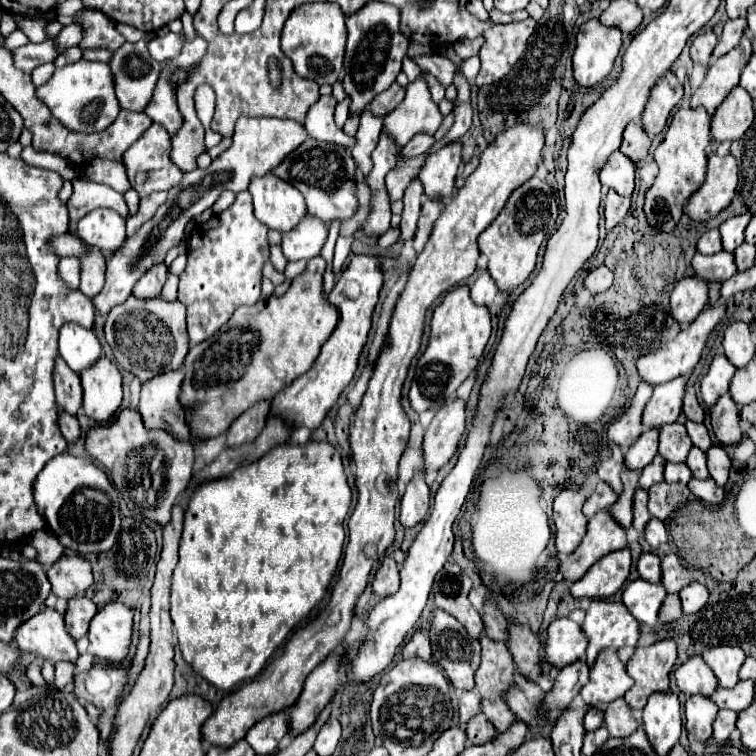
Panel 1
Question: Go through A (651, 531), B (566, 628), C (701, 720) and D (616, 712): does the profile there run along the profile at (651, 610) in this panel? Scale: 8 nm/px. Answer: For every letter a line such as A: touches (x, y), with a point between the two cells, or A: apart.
A: apart
B: apart
C: apart
D: apart

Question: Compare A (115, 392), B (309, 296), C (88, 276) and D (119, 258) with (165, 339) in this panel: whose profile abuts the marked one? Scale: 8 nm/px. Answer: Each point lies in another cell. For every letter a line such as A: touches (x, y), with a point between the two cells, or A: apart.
A: touches (119, 367)
B: touches (185, 356)
C: apart
D: touches (116, 305)

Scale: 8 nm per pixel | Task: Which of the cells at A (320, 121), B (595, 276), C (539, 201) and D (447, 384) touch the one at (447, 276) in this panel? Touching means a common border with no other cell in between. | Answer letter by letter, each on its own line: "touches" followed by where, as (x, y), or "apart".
A: apart
B: apart
C: touches (499, 212)
D: touches (452, 287)

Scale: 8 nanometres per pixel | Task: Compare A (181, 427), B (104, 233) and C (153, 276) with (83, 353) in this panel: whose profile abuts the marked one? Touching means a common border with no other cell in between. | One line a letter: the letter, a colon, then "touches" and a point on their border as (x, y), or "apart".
A: apart
B: apart
C: apart

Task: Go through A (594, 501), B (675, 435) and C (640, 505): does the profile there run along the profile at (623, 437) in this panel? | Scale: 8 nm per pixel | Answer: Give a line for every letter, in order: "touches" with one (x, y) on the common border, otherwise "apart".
A: apart
B: apart
C: apart

